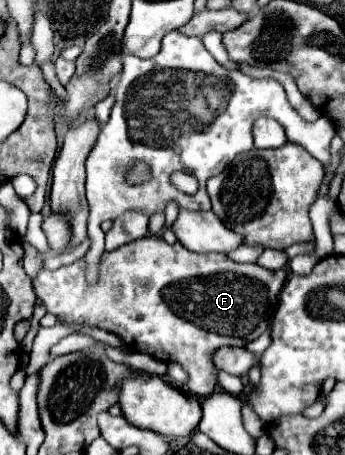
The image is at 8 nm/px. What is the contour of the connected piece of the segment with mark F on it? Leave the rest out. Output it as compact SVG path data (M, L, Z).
M144 236L112 252L104 252L100 258L99 279L94 285L86 280L84 258L58 270L42 270L32 284L36 296L44 302L50 314L108 330L134 352L144 352L164 362L180 362L190 376L188 390L198 398L206 398L218 386L218 370L212 364L212 352L220 346L246 346L268 330L286 276L286 270L264 270L258 264L236 264L224 254L196 254L178 242L170 246L158 236Z

